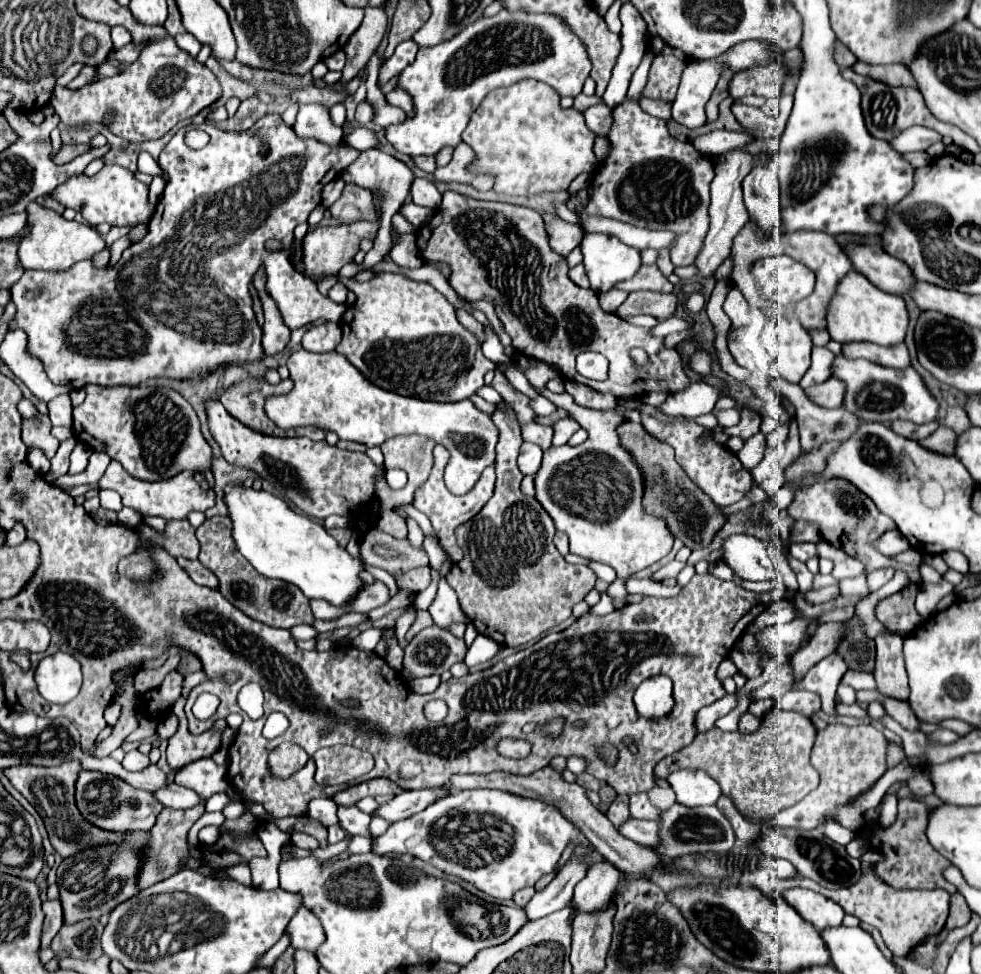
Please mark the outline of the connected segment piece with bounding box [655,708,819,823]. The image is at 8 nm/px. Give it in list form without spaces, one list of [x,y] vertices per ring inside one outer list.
[[[773,708],[761,718],[761,726],[751,734],[721,732],[719,728],[697,734],[693,744],[681,748],[673,756],[663,758],[655,766],[655,776],[667,778],[669,772],[683,768],[701,768],[705,772],[709,770],[725,796],[733,800],[735,808],[743,816],[761,823],[797,804],[817,788],[819,776],[817,770],[809,764],[809,750],[813,748],[815,734],[817,730],[807,716]]]

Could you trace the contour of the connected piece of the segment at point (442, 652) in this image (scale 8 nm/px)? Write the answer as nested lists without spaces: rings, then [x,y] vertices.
[[[429,626],[407,644],[401,676],[411,682],[421,676],[443,674],[455,662],[461,662],[465,652],[467,648],[461,638],[455,638],[449,630]]]

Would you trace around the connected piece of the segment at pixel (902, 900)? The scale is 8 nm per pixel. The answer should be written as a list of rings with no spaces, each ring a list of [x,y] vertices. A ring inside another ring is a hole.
[[[861,862],[861,878],[857,880],[857,884],[851,884],[847,888],[839,888],[839,890],[827,890],[823,886],[819,886],[817,882],[799,876],[797,880],[785,880],[783,888],[809,888],[813,892],[823,894],[825,898],[831,898],[833,902],[837,902],[847,914],[857,916],[861,922],[875,926],[887,948],[893,952],[893,956],[897,958],[905,958],[907,952],[911,948],[915,948],[919,942],[927,940],[929,936],[935,936],[943,930],[947,914],[949,914],[949,894],[945,890],[895,890],[889,888],[889,884],[877,880],[873,868],[869,862]]]

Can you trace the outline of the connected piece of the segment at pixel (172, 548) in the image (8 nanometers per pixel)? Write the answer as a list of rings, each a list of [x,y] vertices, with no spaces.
[[[169,520],[163,536],[157,536],[157,532],[145,524],[141,524],[137,528],[137,532],[143,538],[149,538],[149,540],[161,544],[175,558],[185,556],[185,558],[197,560],[197,556],[199,556],[199,540],[195,538],[193,526],[187,520]]]

